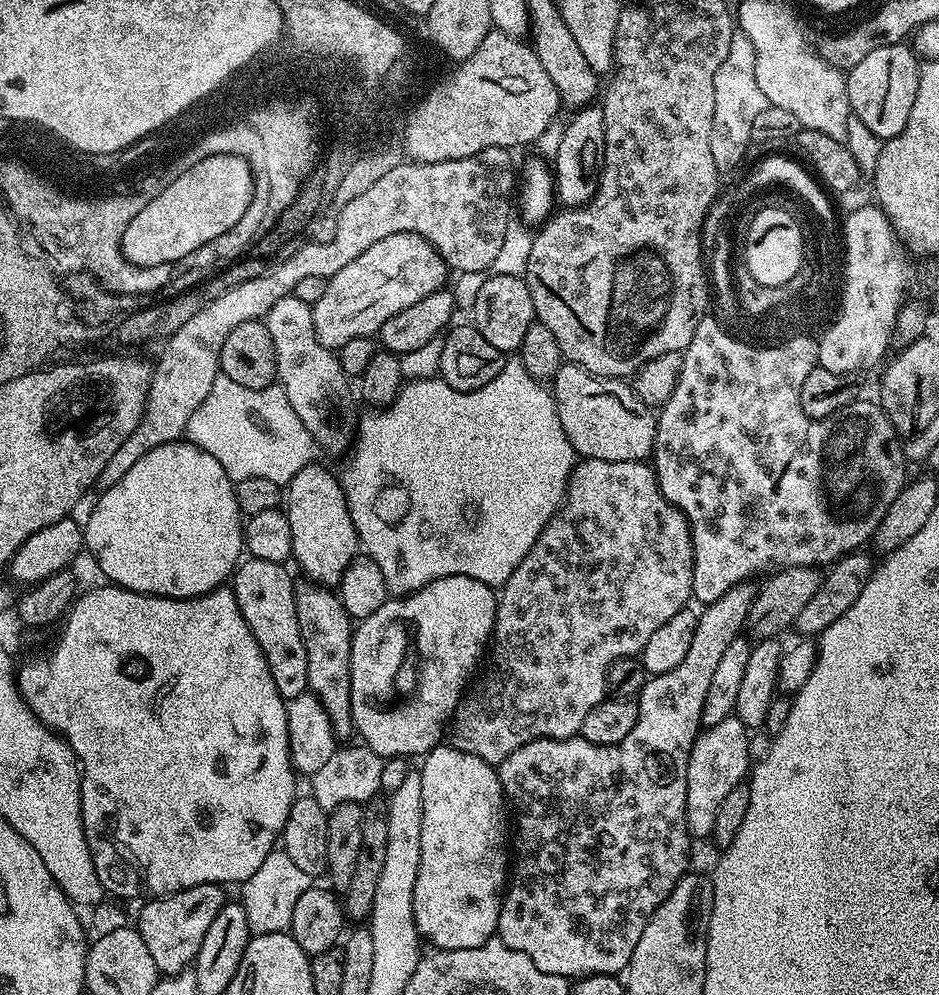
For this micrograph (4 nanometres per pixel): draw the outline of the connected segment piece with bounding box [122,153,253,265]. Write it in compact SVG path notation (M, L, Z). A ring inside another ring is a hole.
M234 154L204 156L204 164L194 165L188 173L180 176L180 180L172 183L172 188L160 192L155 204L147 206L144 212L133 220L132 227L126 229L122 247L127 263L161 265L164 260L175 263L190 251L207 244L212 238L218 238L218 234L226 234L226 230L230 230L230 226L234 226L234 222L238 222L238 218L245 214L252 196L253 179L250 177L247 161Z

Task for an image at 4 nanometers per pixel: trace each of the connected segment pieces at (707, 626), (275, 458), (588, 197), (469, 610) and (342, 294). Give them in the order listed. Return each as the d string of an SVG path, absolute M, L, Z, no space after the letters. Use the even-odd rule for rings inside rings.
M745 582L734 586L722 594L712 604L707 605L699 613L694 642L690 642L690 650L686 658L682 658L679 666L674 666L666 674L658 674L648 678L638 695L638 718L634 730L622 738L620 744L591 744L583 736L577 734L568 740L531 740L518 750L514 750L498 766L500 785L504 791L505 801L510 805L511 815L514 817L514 835L510 840L510 848L514 853L514 863L511 865L511 880L507 885L500 901L500 917L496 923L498 939L510 950L518 950L538 966L546 974L579 978L590 974L610 974L611 976L623 973L627 969L630 958L634 954L634 946L638 946L638 938L642 938L642 930L646 930L646 922L658 910L658 906L668 897L670 890L674 890L676 883L689 871L688 840L690 833L686 818L686 770L690 762L690 750L696 737L702 731L700 715L702 702L706 702L706 690L710 690L710 678L714 678L714 669L717 668L722 653L730 642L734 642L745 631L748 623L748 611L756 597L757 585Z
M219 375L210 390L206 394L206 402L194 410L194 414L188 423L187 439L206 450L206 454L214 454L218 462L222 462L222 470L234 482L246 478L270 478L270 482L287 486L305 466L317 459L318 445L310 430L294 414L294 406L290 406L290 398L286 398L284 389L276 386L263 388L262 390L250 390L246 386L238 386L238 382L230 382L230 378Z
M600 106L579 109L576 116L564 128L560 141L556 144L556 164L554 163L554 194L565 209L583 208L591 202L600 184L600 171L604 168L604 110Z
M447 576L431 580L425 588L419 588L417 592L409 592L408 595L399 598L389 598L385 604L378 606L378 610L374 610L374 614L370 614L370 618L359 621L355 625L352 633L352 653L350 654L350 710L352 711L352 726L355 735L364 739L361 741L367 748L385 758L389 756L405 758L417 756L420 758L431 752L437 744L445 739L446 725L451 721L453 712L464 698L465 691L473 679L472 671L476 667L479 669L485 659L486 649L492 639L492 627L496 624L497 599L497 593L491 584L483 584L469 576Z
M403 232L390 234L382 242L374 242L370 250L358 254L350 266L342 266L338 274L328 280L326 294L312 305L314 330L318 342L333 350L339 348L350 338L359 336L375 337L380 327L394 314L422 302L430 294L441 291L448 280L450 269L436 251L436 247L418 234Z

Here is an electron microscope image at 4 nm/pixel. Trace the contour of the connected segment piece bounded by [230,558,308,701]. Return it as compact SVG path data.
M248 558L237 567L231 577L230 587L236 595L238 610L242 610L242 618L246 618L246 626L250 626L250 634L254 634L266 658L278 694L285 701L290 701L308 692L308 679L306 646L298 626L296 589L294 579L286 569L284 564Z

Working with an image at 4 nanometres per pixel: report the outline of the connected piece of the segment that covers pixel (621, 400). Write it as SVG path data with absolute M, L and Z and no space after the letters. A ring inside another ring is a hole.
M564 362L550 381L550 391L552 399L556 401L556 413L562 422L562 430L572 444L572 449L581 457L610 462L644 462L651 457L652 447L656 441L656 416L653 409L636 397L636 391L633 390L631 383L620 378L595 376L582 366Z

